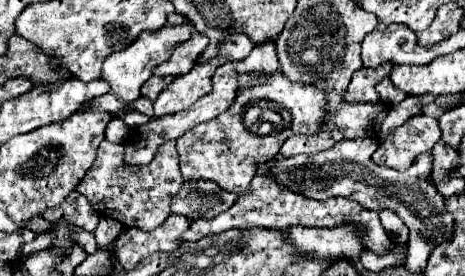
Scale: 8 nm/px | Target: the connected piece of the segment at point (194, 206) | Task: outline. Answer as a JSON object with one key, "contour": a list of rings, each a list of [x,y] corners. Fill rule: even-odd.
{"contour":[[[184,180],[180,192],[172,198],[172,214],[186,216],[190,222],[198,218],[216,218],[236,202],[234,192],[224,192],[212,180]]]}

